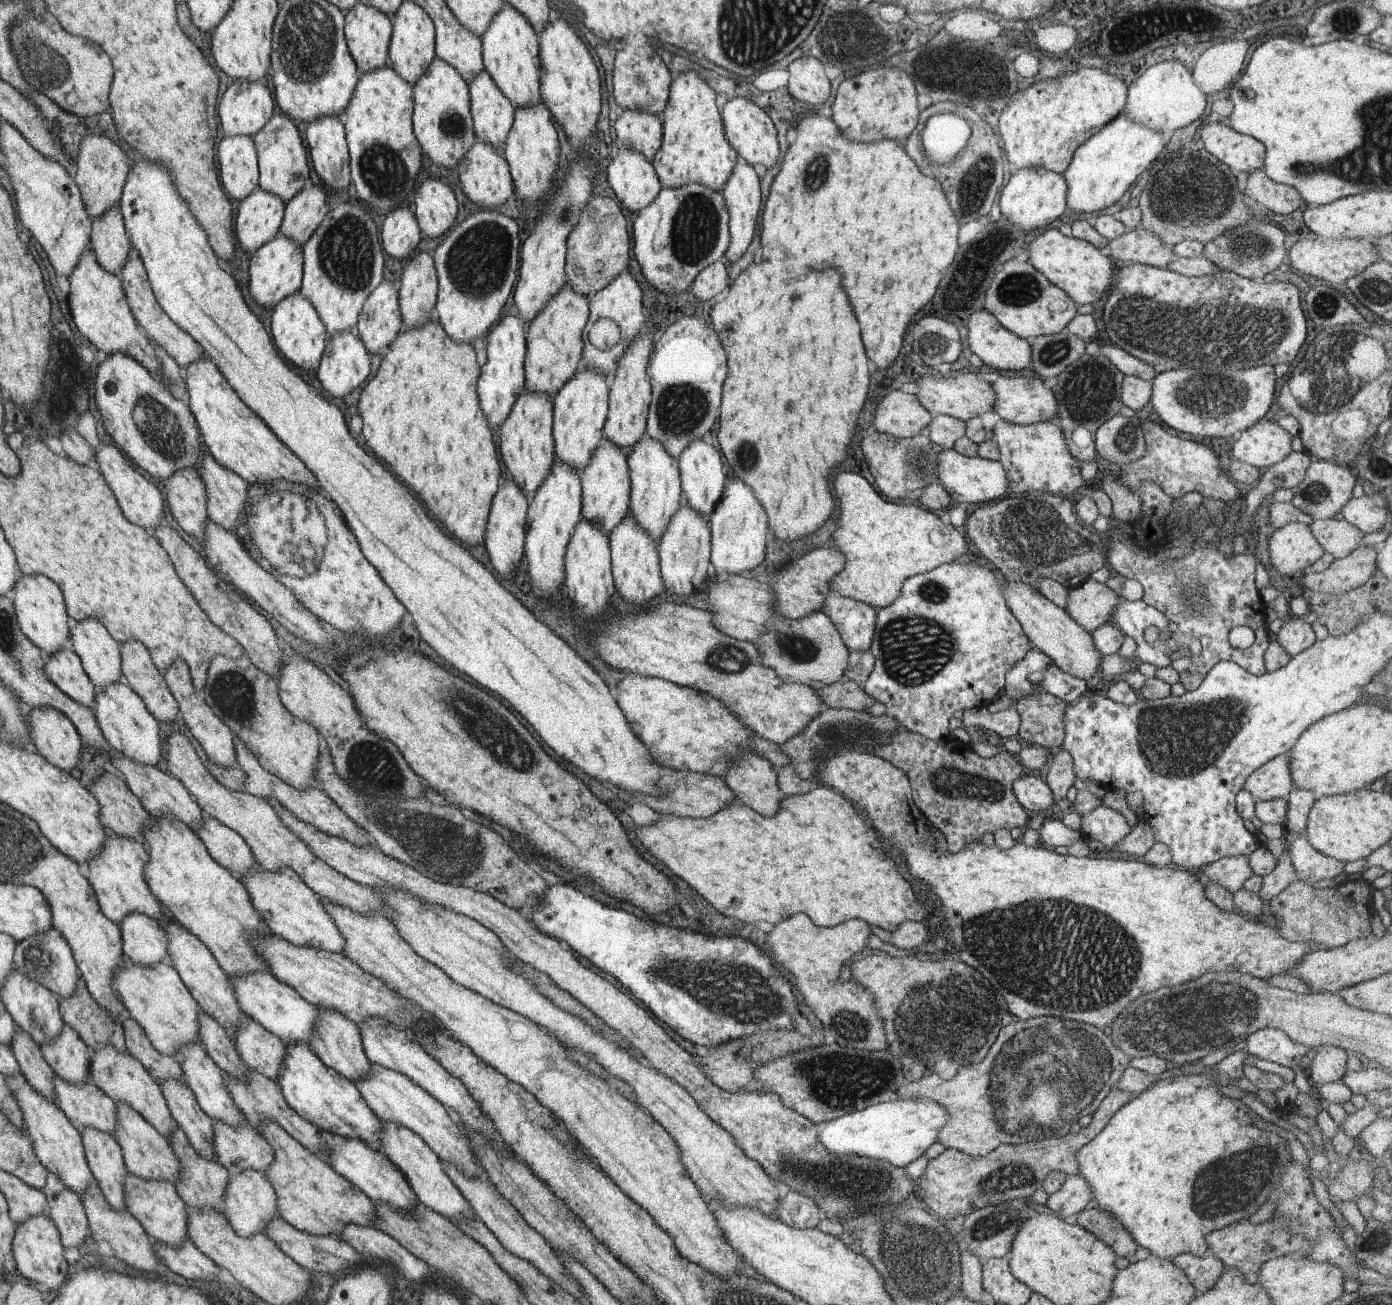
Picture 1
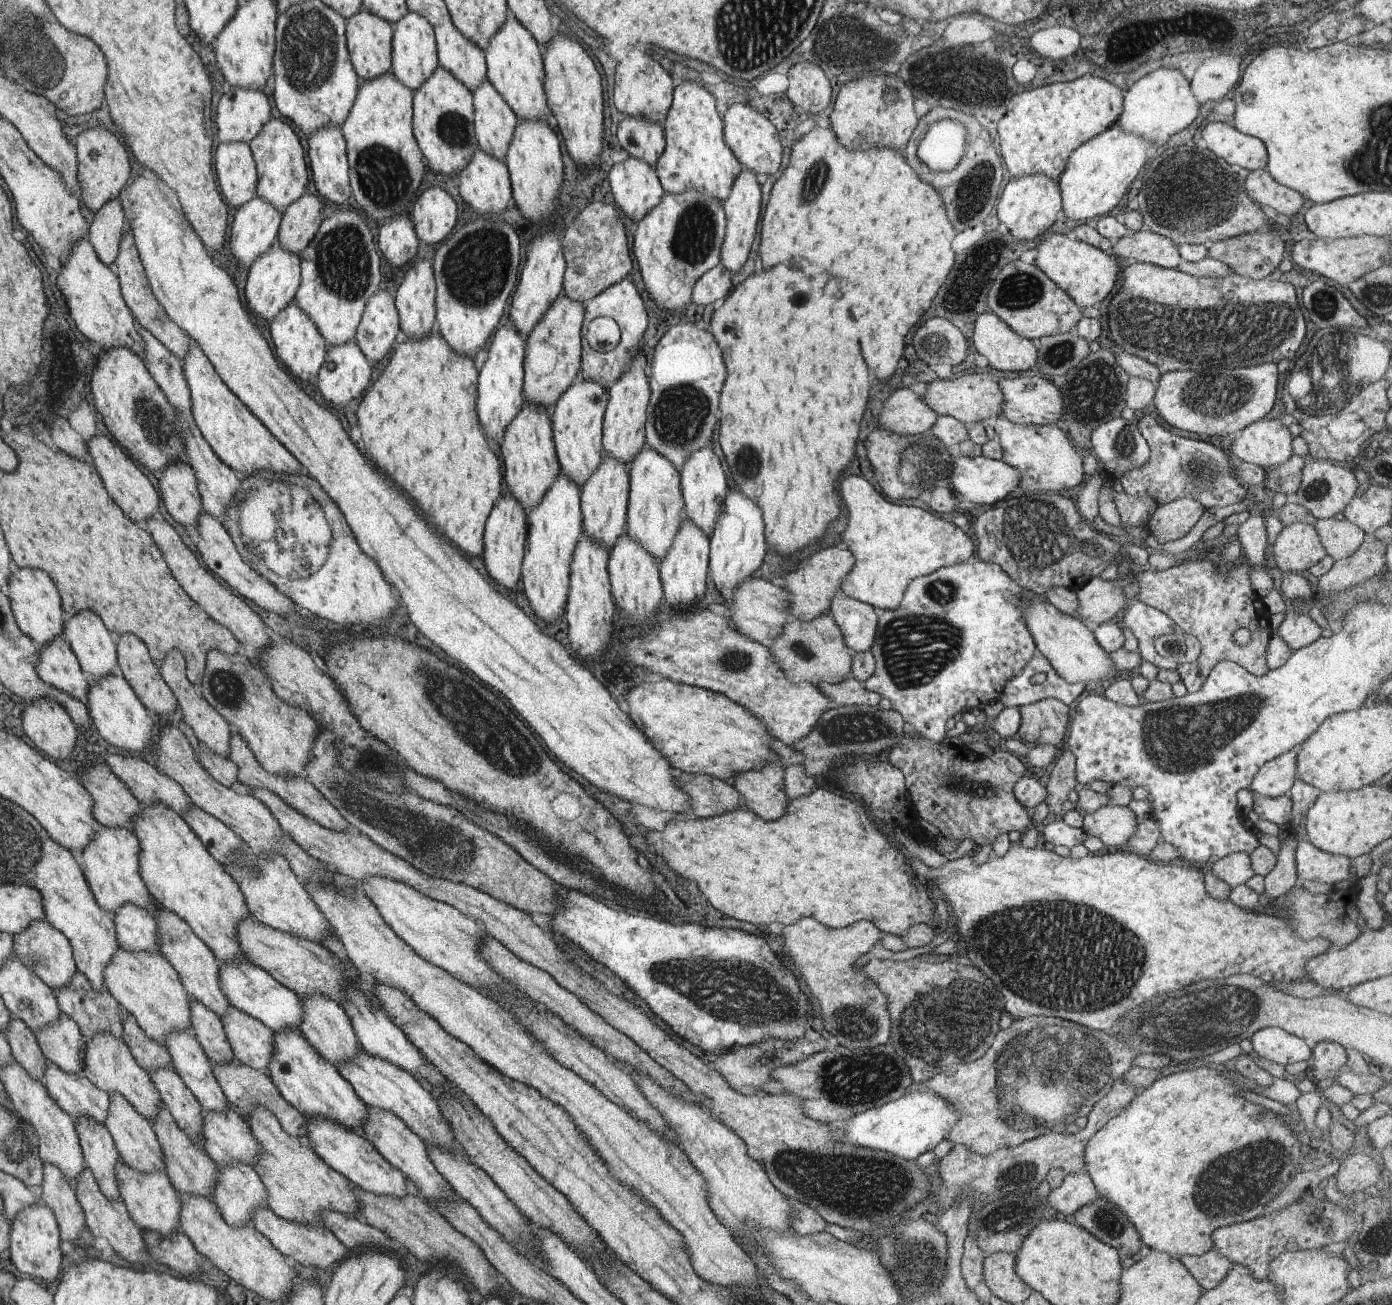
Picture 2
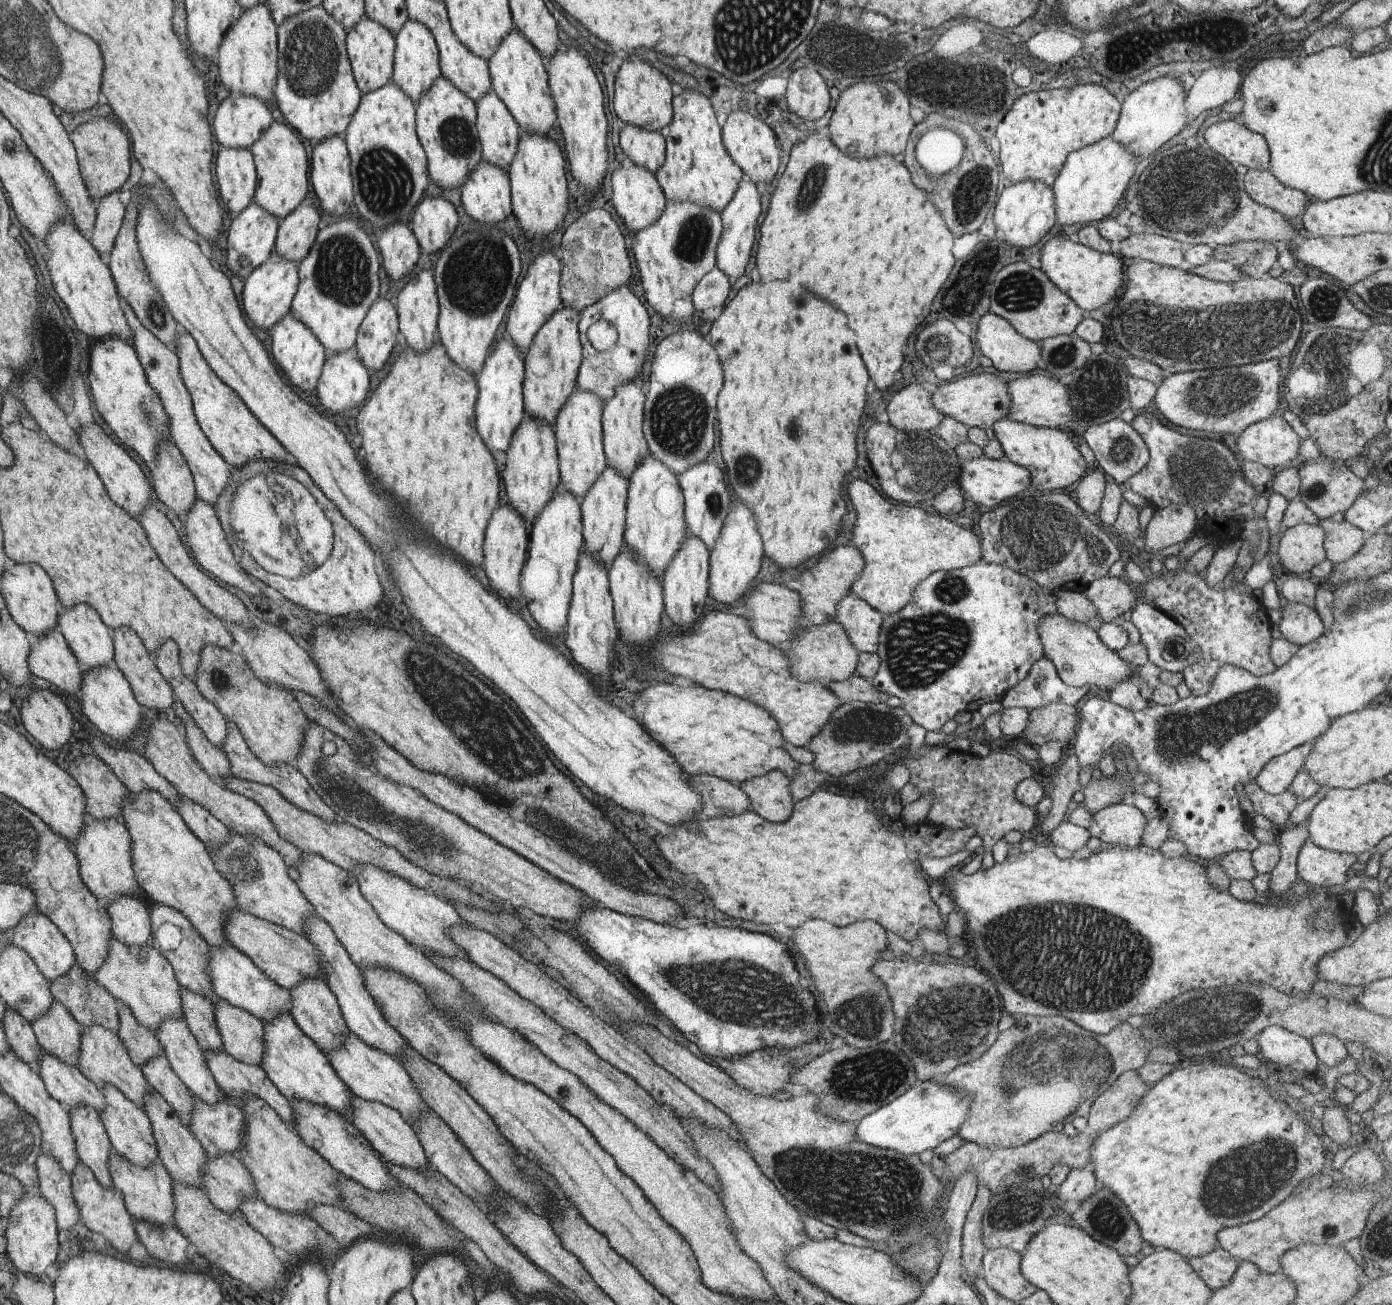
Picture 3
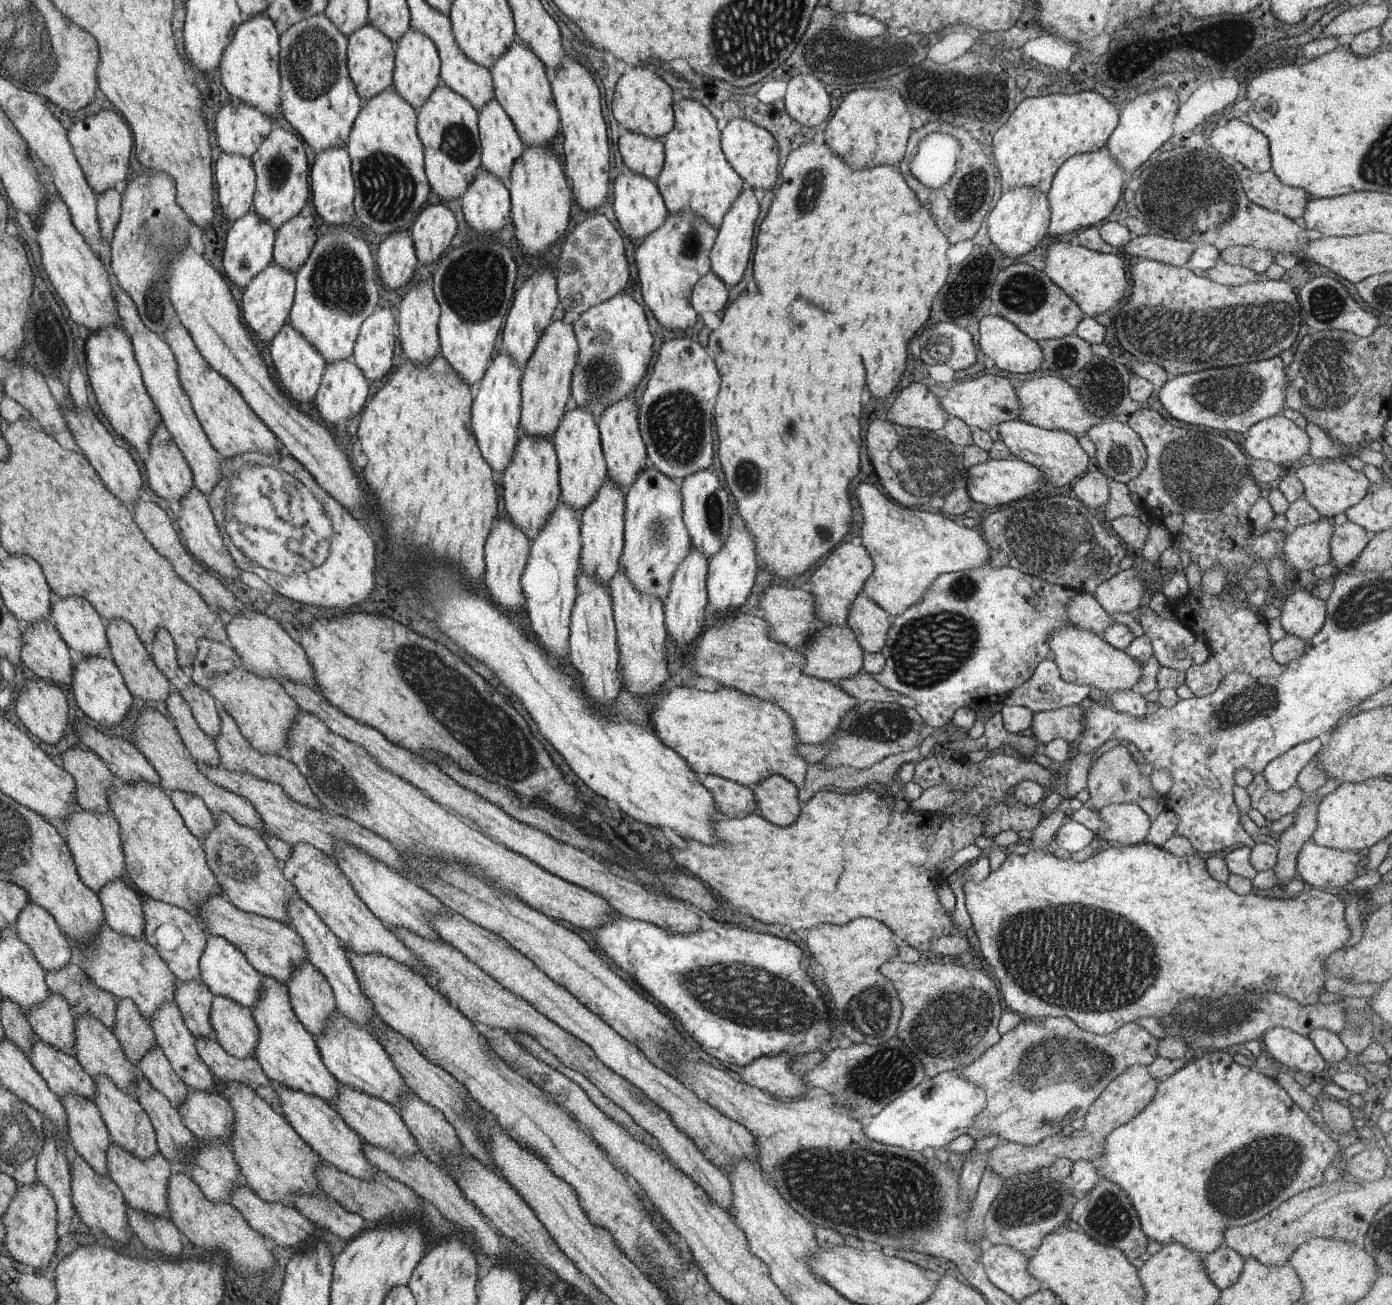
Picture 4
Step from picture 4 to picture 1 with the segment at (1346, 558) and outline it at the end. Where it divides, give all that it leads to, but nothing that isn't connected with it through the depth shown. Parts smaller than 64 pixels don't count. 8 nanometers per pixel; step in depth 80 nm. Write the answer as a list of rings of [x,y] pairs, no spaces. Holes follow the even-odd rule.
[[[1314,519],[1309,525],[1315,540],[1324,552],[1334,559],[1347,556],[1357,545],[1361,544],[1362,532],[1345,519]]]

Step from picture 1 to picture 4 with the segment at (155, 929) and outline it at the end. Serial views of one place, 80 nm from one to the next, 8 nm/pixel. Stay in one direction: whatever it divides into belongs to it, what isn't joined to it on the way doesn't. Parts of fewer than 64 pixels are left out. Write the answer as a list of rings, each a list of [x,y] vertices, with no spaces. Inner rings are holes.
[[[121,879],[107,881],[97,892],[103,918],[109,928],[130,937],[144,937],[145,917],[137,894],[125,886]]]

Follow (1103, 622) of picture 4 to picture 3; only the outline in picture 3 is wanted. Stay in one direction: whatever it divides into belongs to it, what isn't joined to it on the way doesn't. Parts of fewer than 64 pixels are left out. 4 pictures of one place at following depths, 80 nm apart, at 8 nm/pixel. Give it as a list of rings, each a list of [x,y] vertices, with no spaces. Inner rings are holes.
[[[1056,591],[1057,614],[1078,623],[1093,622],[1096,608],[1082,591]]]

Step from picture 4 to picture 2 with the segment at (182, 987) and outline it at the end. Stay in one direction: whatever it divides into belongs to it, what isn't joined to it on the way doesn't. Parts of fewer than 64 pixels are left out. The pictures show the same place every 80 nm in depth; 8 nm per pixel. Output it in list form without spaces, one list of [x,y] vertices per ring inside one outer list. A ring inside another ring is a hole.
[[[190,998],[190,1032],[198,1040],[211,1064],[233,1060],[219,1016],[198,1000]]]

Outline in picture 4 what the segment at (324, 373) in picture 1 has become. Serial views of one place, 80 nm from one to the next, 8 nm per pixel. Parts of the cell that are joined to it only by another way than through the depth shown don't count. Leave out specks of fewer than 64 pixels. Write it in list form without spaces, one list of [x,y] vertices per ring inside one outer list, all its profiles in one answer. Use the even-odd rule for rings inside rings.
[[[351,359],[327,365],[312,403],[325,425],[344,423],[361,412],[367,400],[366,377]]]

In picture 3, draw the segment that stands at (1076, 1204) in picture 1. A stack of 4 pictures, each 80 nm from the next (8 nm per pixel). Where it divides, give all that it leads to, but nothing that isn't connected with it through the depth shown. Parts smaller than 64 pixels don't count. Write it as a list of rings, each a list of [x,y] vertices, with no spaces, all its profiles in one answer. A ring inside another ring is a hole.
[[[1085,1166],[1078,1169],[1070,1169],[1065,1180],[1056,1188],[1052,1188],[1053,1194],[1061,1201],[1067,1200],[1083,1202],[1097,1189],[1097,1178],[1094,1176],[1093,1168]]]

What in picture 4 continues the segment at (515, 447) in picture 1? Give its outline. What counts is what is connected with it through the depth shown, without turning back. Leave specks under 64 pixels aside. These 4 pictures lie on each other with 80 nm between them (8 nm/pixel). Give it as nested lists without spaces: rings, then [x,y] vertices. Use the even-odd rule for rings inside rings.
[[[519,430],[519,440],[516,444],[512,462],[501,473],[503,506],[509,520],[530,542],[539,534],[548,522],[554,508],[558,506],[557,496],[557,463],[553,448],[543,437],[532,437]]]

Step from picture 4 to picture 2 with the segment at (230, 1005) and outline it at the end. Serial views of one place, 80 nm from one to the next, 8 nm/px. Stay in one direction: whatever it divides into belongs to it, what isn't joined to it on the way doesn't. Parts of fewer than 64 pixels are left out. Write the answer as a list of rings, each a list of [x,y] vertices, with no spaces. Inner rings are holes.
[[[231,1006],[226,1008],[221,1023],[233,1060],[265,1072],[274,1051],[273,1031],[255,1017]]]

